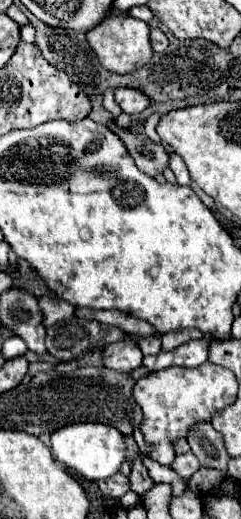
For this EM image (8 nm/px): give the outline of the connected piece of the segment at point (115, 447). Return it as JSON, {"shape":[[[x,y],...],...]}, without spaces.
{"shape":[[[70,424],[68,428],[60,428],[52,434],[52,454],[54,458],[70,468],[72,472],[88,478],[102,480],[120,470],[126,460],[126,444],[124,436],[106,424]]]}

